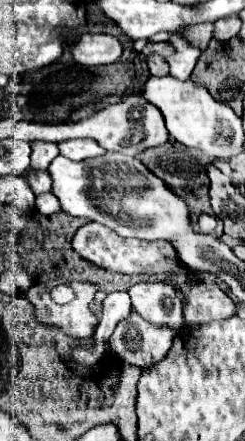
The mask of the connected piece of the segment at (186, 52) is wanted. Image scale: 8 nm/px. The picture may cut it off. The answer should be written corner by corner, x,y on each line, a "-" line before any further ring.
174,35
170,39
170,43
176,47
176,53
172,57
168,57
170,75
174,75
174,79
178,79
178,81
188,81
192,75
192,69
196,65
196,59
200,57
200,49
190,47
180,35

